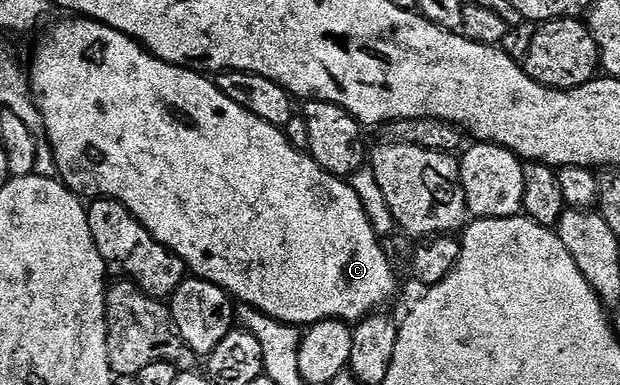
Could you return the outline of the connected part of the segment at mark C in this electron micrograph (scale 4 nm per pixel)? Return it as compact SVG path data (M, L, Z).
M67 19L71 20L61 21L40 42L39 49L35 52L33 92L34 95L39 95L39 108L43 111L47 140L55 151L56 162L59 163L58 175L72 192L87 198L120 200L136 219L146 225L156 240L166 244L183 259L183 263L198 279L221 286L240 305L247 304L243 306L264 312L266 316L279 320L282 324L312 326L322 320L358 322L382 309L379 307L395 292L395 268L391 265L386 250L379 245L381 237L371 225L366 206L346 179L326 172L304 149L295 148L291 144L282 127L265 122L257 118L257 114L241 107L219 89L214 79L208 78L202 71L161 60L148 52L134 36L126 36L121 30L99 20Z

